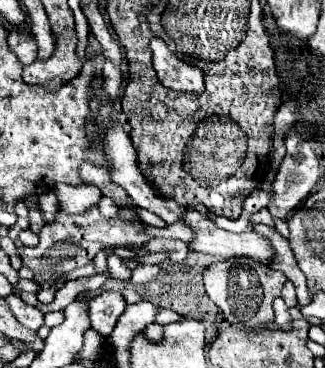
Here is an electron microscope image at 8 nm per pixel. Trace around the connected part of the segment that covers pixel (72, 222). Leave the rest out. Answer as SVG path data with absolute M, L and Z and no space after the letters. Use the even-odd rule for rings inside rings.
M97 208L89 210L89 214L81 214L81 216L71 216L71 214L63 214L63 210L57 212L57 220L53 224L43 226L41 234L39 234L39 246L35 248L19 248L23 266L31 268L35 272L35 280L37 284L45 282L51 278L53 272L71 272L79 266L85 266L87 262L91 262L99 250L103 248L111 248L111 246L143 246L147 242L147 238L143 238L143 232L139 230L139 226L135 226L135 230L131 230L131 226L123 226L123 222L117 220L105 220Z

